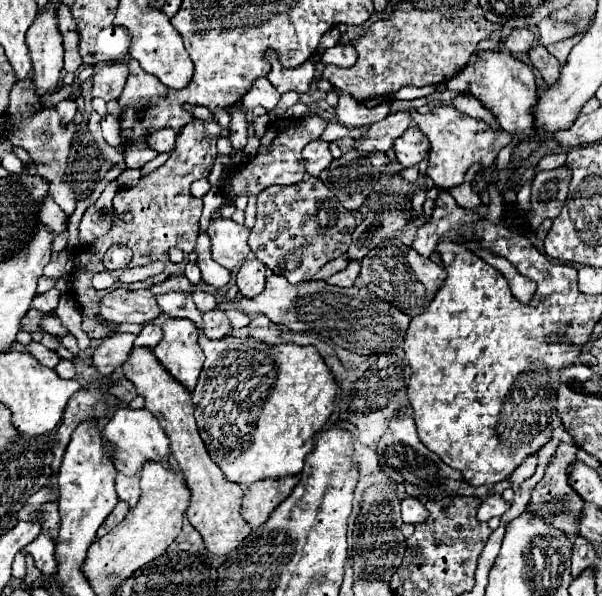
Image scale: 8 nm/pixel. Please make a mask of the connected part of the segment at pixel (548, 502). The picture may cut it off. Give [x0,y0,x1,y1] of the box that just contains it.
[530,443,584,537]

